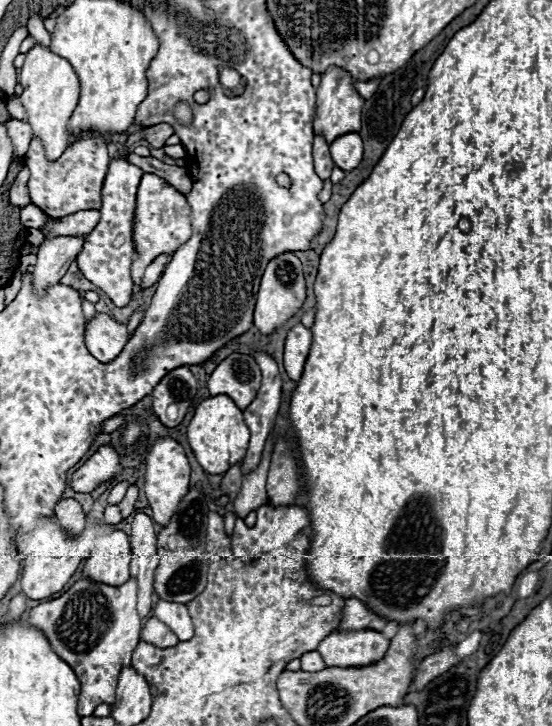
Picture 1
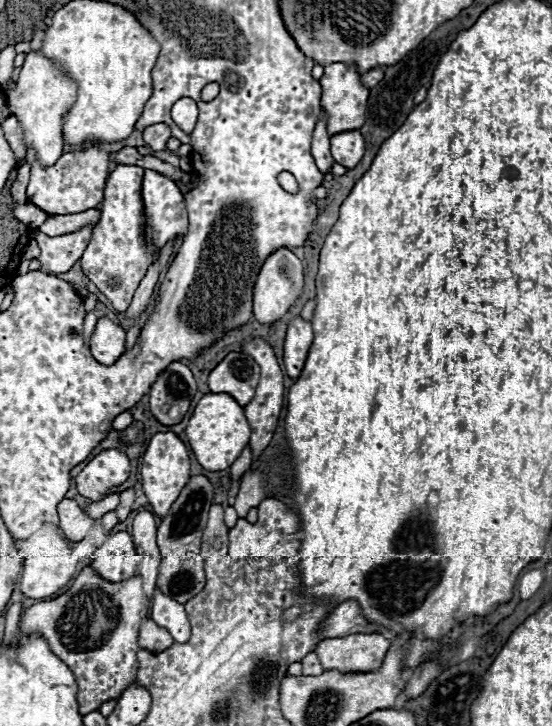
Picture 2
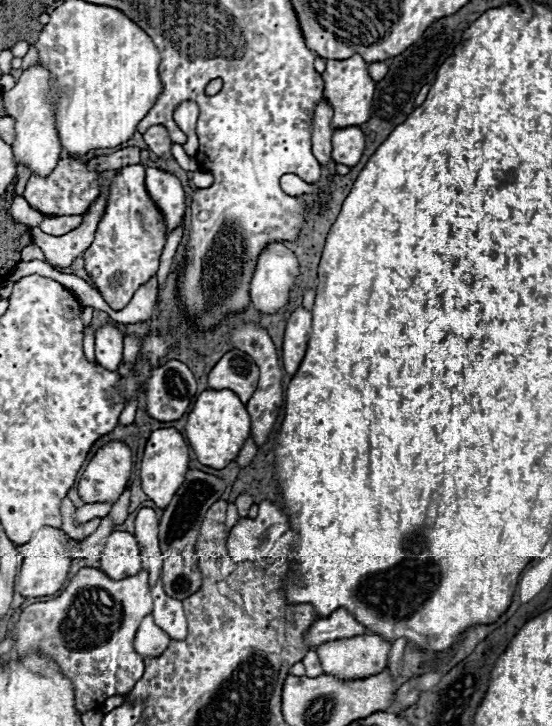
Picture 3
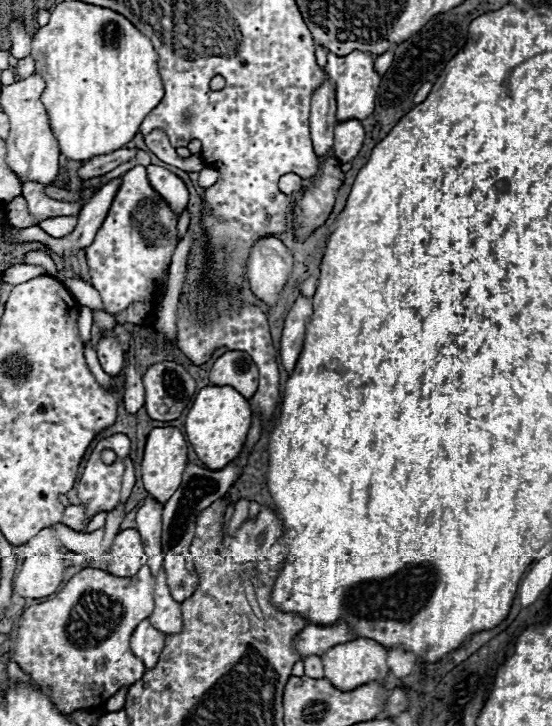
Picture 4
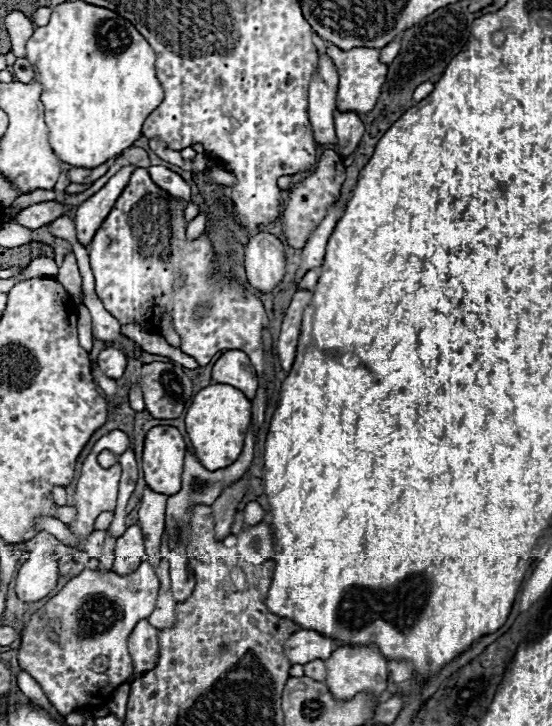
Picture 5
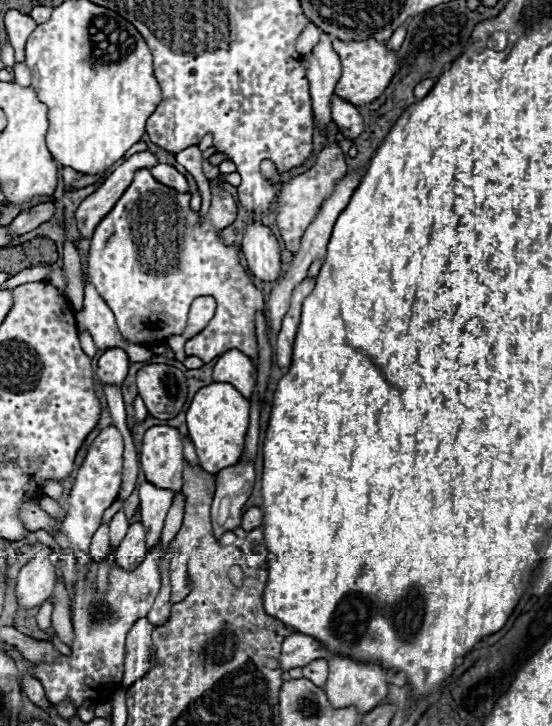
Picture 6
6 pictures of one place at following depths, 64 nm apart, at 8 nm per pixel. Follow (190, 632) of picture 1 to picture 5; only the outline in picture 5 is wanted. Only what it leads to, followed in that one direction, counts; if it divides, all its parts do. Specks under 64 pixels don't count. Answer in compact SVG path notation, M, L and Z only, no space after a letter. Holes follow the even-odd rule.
M168 534L162 536L162 548L160 548L160 564L156 568L156 574L160 578L160 592L156 600L154 612L148 616L148 622L156 628L170 628L174 624L174 600L170 592L170 576L168 576Z

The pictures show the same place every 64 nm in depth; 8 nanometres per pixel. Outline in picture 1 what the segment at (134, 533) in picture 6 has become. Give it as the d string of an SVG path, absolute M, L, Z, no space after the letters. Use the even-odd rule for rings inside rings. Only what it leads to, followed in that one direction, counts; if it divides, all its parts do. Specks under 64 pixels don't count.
M116 530L104 534L90 556L84 560L82 574L102 584L120 586L130 578L130 556L132 548L126 532Z

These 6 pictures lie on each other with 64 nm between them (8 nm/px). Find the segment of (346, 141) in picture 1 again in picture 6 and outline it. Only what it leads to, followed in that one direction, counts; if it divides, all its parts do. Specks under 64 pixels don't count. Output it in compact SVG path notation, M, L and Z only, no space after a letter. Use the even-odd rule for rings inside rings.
M332 96L332 120L338 124L340 132L346 136L346 140L354 140L358 138L358 134L364 128L364 120L362 114L358 112L358 108L346 100L342 100L340 96Z

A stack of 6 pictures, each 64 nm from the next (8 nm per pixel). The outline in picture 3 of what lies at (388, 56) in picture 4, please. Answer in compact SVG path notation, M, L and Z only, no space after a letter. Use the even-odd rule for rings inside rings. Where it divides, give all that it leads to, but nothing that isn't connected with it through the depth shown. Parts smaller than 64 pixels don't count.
M388 60L372 62L372 64L370 64L370 68L368 68L370 76L372 76L376 82L378 82L378 80L382 80L382 76L386 76L386 70L388 70Z

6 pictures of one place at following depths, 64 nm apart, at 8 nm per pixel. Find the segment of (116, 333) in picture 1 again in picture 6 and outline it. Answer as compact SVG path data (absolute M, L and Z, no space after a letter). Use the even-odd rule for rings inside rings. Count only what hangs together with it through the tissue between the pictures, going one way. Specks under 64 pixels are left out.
M108 348L100 358L98 358L98 368L96 368L96 380L100 386L122 386L126 372L128 372L128 354L122 348Z

